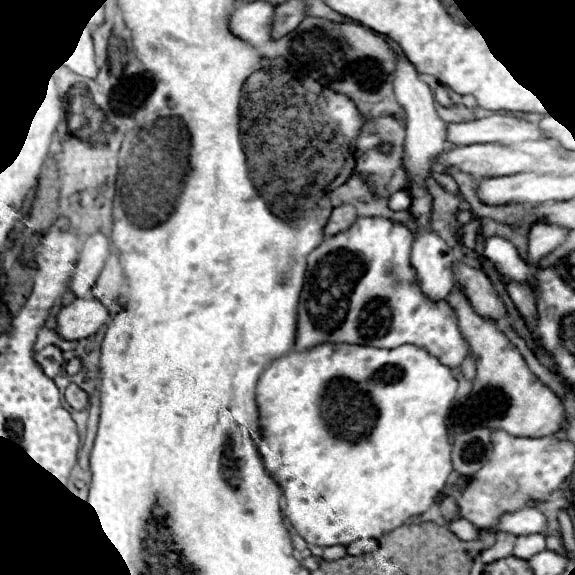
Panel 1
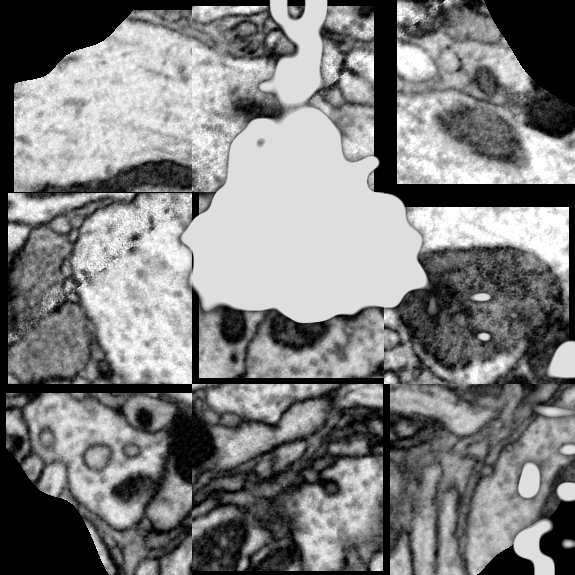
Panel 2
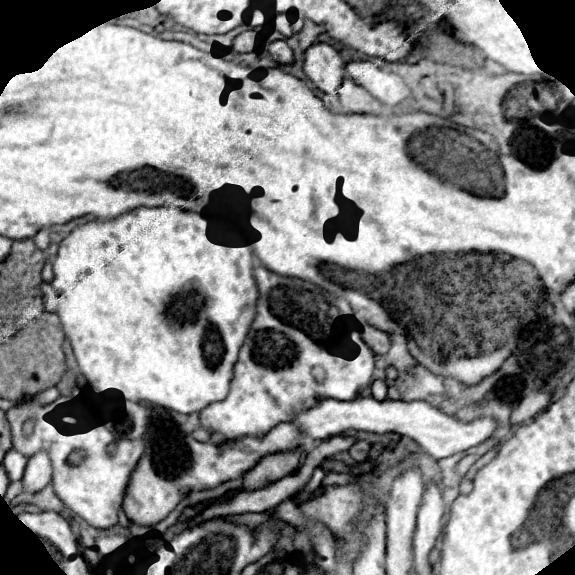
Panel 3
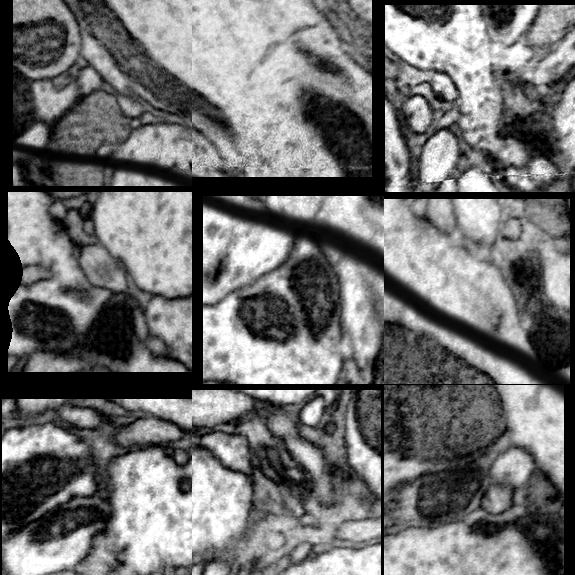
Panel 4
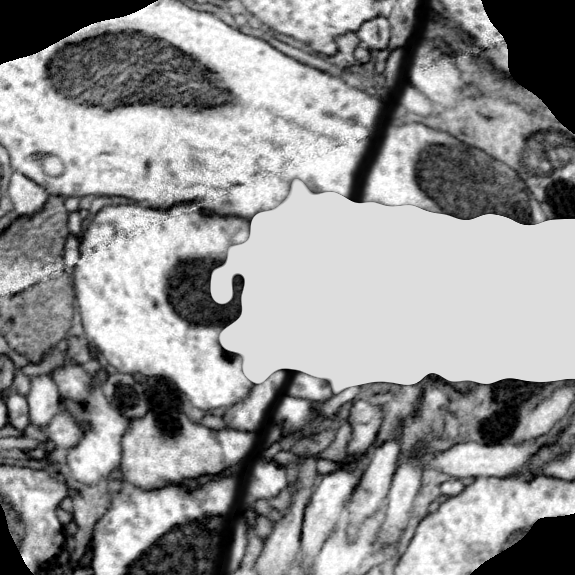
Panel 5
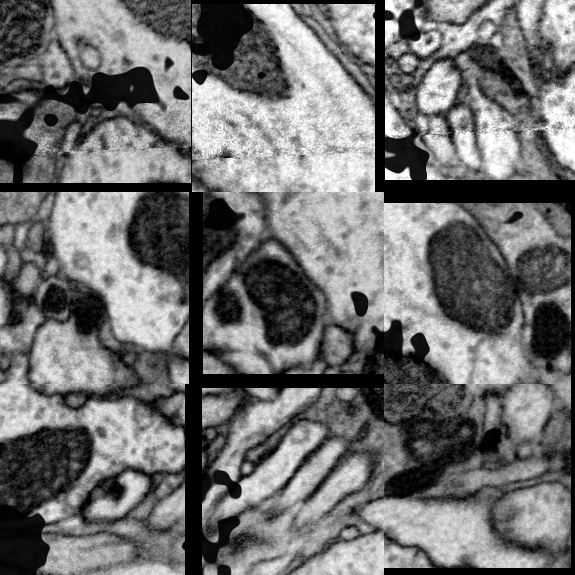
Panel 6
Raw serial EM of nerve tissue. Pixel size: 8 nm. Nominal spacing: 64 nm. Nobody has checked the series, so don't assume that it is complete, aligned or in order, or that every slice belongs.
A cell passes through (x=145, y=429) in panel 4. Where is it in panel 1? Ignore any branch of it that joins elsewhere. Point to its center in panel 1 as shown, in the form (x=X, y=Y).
(x=482, y=294)

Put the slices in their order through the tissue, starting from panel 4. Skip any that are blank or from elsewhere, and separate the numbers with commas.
4, 2, 3, 1, 5, 6

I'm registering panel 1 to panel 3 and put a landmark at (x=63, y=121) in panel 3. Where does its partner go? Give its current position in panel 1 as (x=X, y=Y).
(x=187, y=564)

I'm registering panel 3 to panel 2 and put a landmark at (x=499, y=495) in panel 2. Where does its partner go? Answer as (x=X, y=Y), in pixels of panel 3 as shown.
(x=478, y=514)

